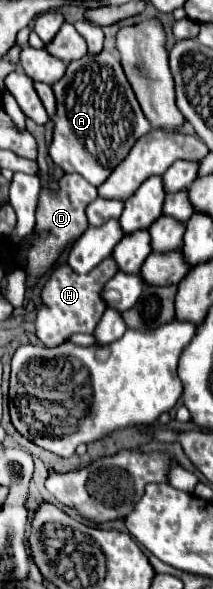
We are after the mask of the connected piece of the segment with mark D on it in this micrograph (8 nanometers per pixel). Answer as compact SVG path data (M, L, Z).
M64 174L60 178L60 190L58 194L50 192L50 190L42 190L40 194L40 202L38 202L38 210L36 210L36 232L40 232L40 236L34 240L34 246L26 252L28 256L28 264L26 264L26 274L28 274L28 280L32 284L36 284L36 280L46 272L50 270L50 266L58 260L60 252L64 250L64 246L68 242L74 242L86 228L88 228L88 222L86 222L86 206L98 198L98 190L84 182L82 176L76 176L76 174Z

